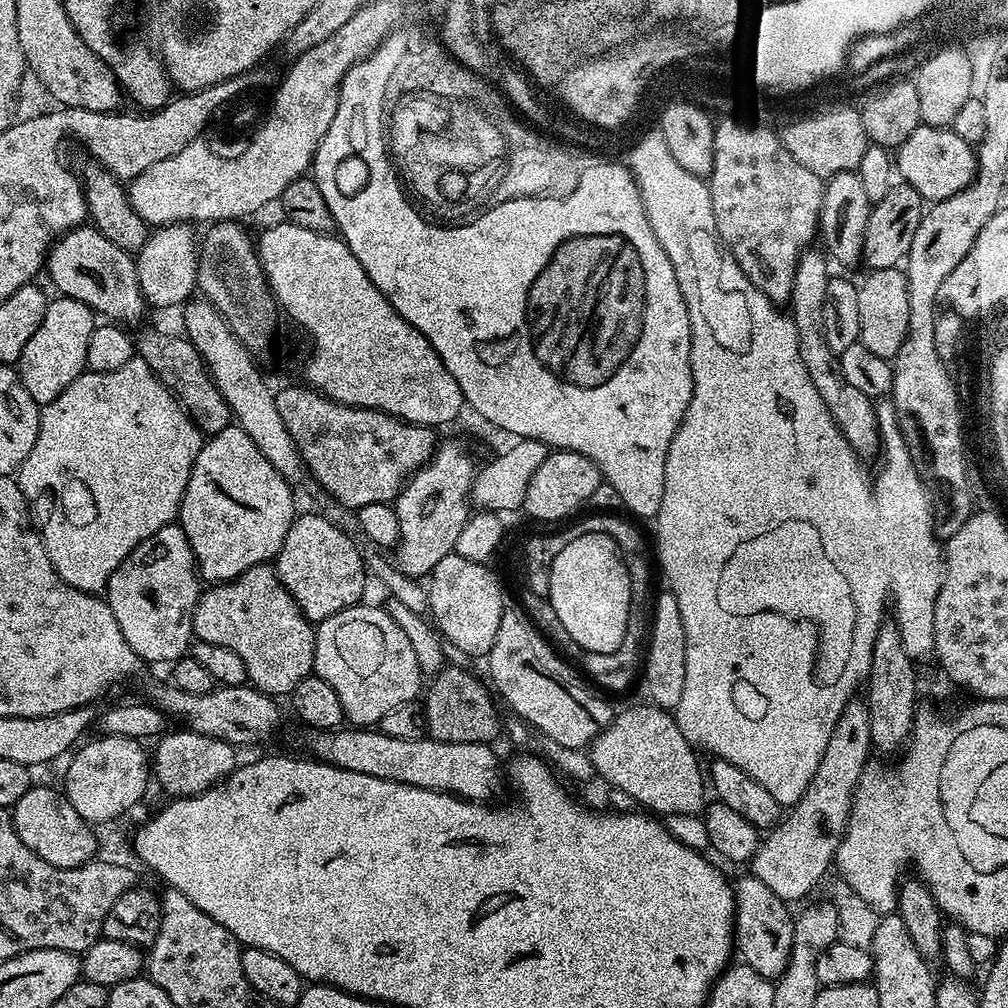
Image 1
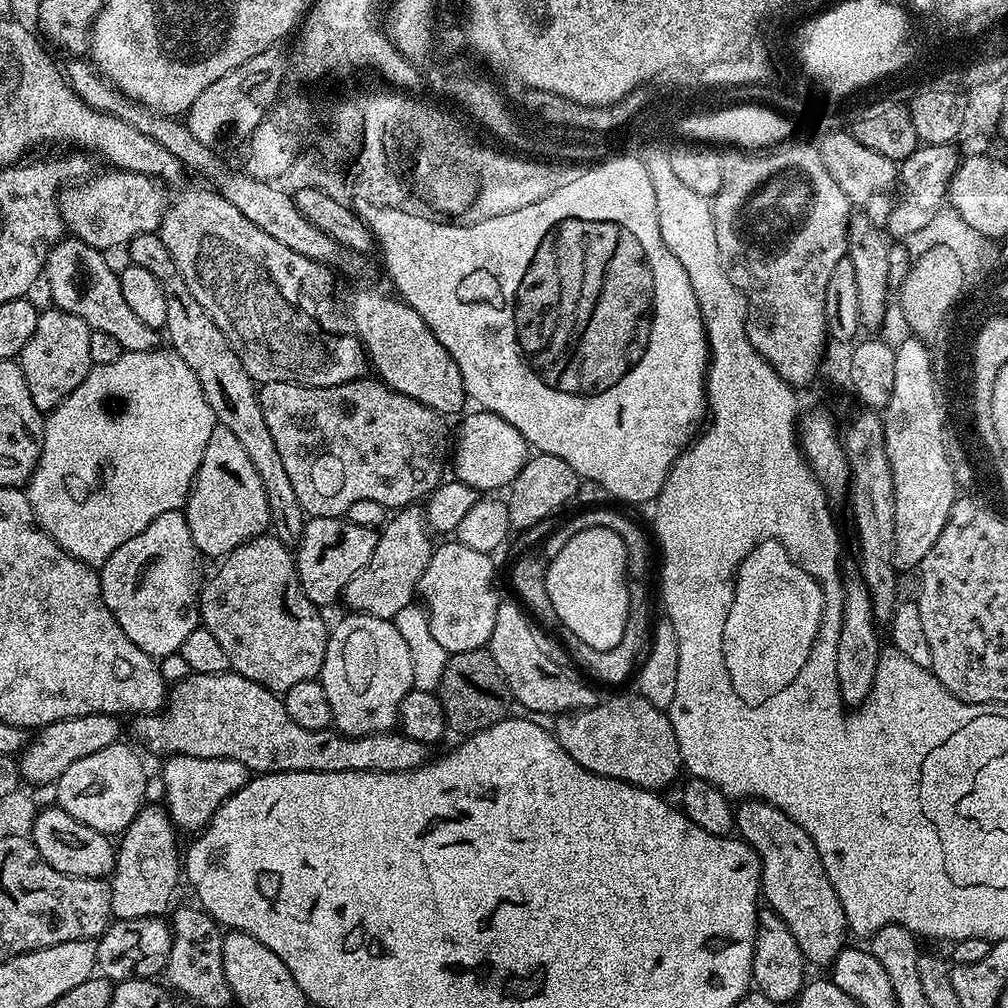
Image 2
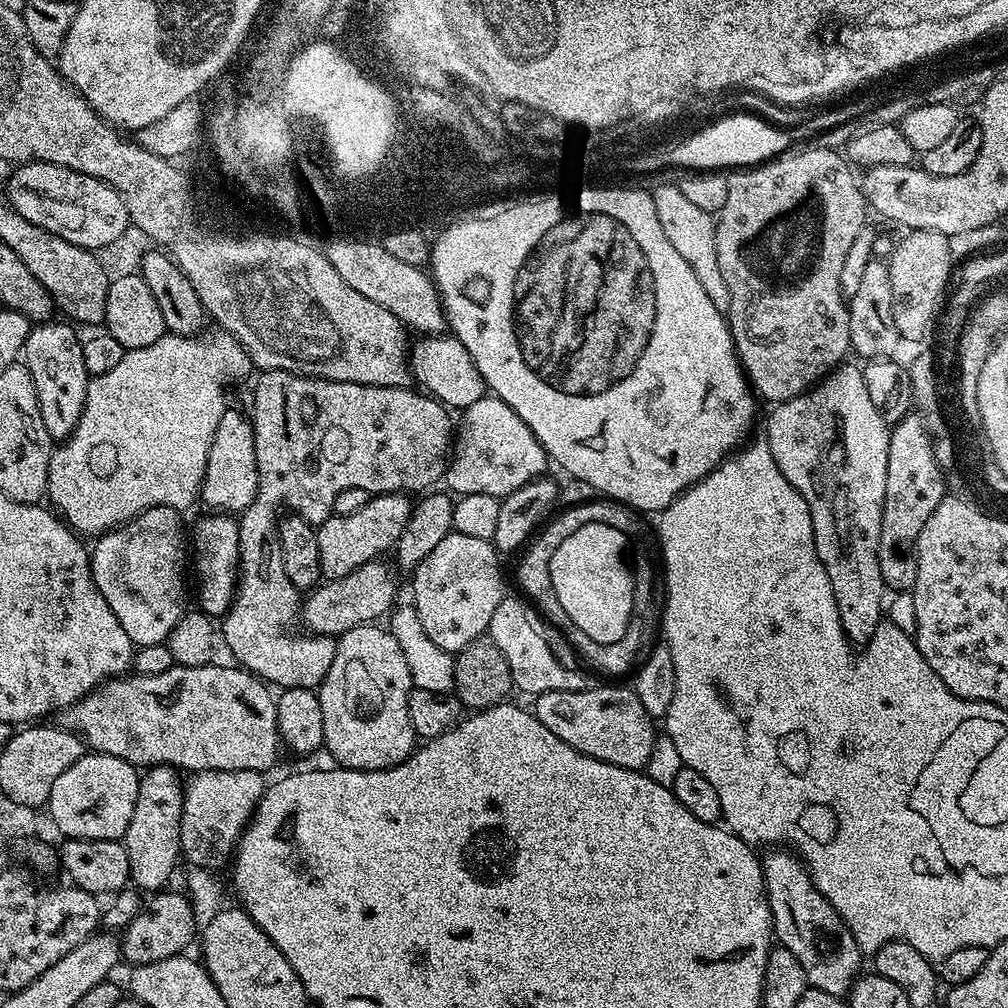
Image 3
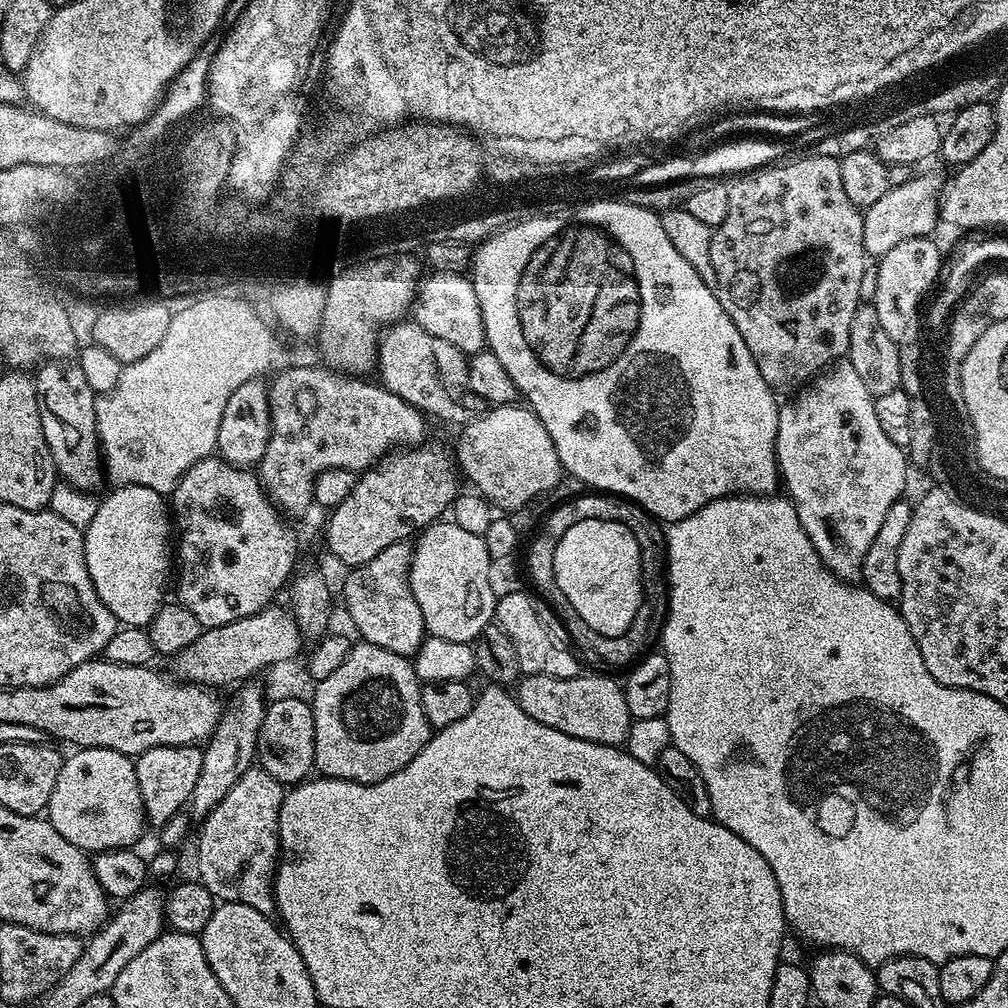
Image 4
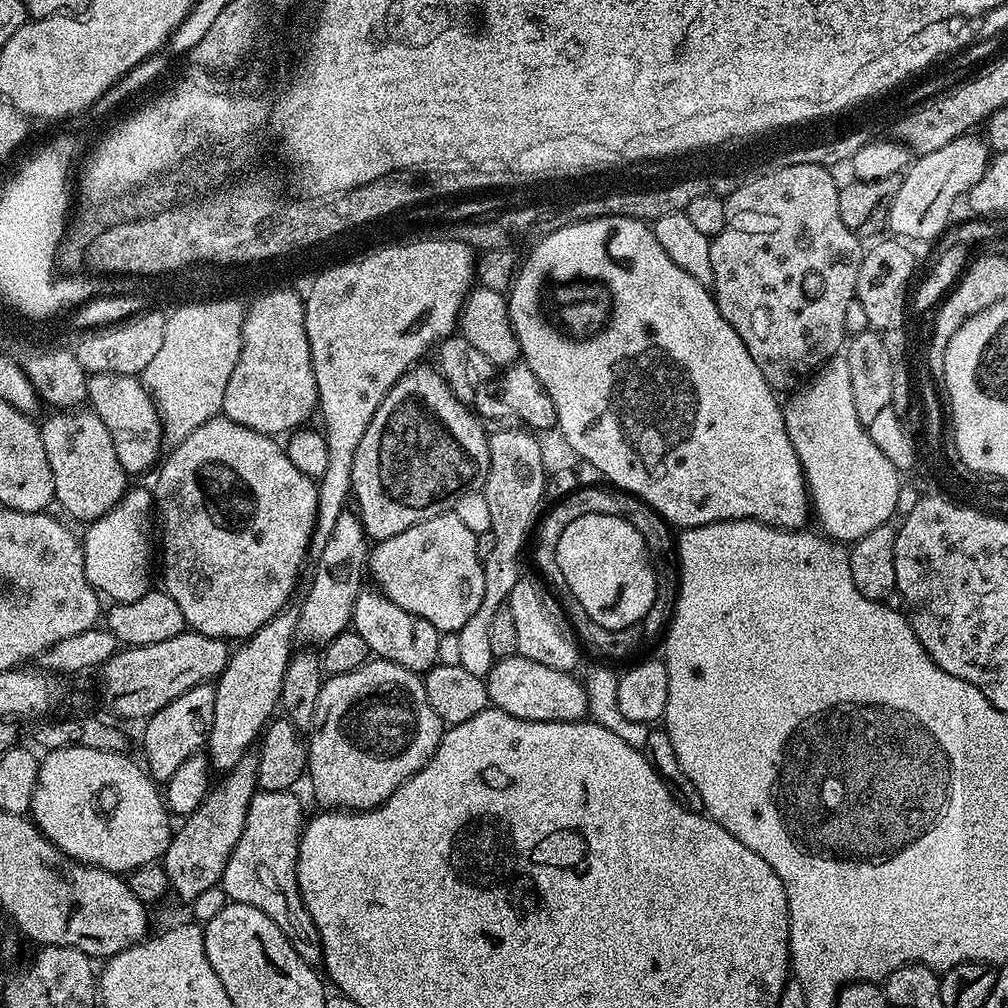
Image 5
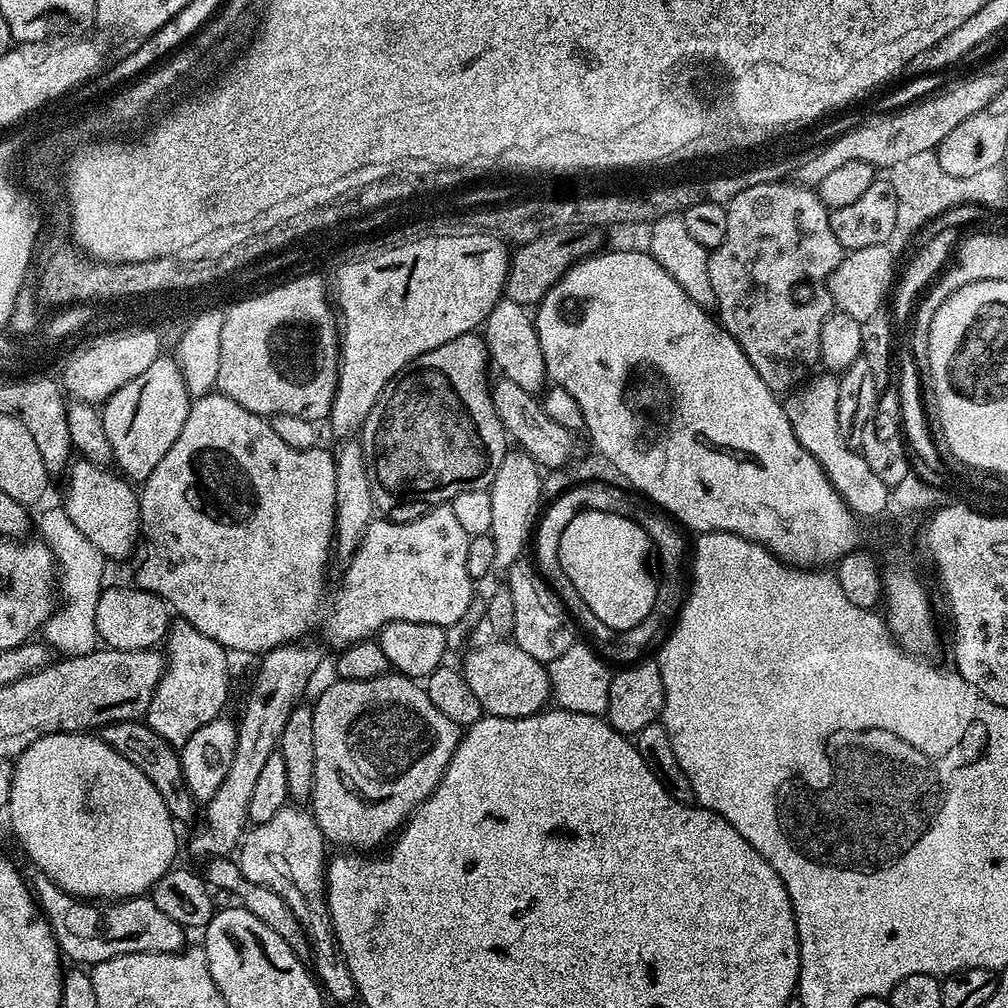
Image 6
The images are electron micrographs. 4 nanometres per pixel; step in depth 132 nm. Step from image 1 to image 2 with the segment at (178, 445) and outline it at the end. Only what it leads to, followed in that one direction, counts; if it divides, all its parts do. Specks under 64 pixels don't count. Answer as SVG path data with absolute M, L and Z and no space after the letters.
M124 351L115 362L93 364L86 378L44 421L40 460L26 485L37 524L76 560L93 566L104 564L122 542L142 534L158 514L179 512L187 505L206 442L217 426L194 370L175 352Z

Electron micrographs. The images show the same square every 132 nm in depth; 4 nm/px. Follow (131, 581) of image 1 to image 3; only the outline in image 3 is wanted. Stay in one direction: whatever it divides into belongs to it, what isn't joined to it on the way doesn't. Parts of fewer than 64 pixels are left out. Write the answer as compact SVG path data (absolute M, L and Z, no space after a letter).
M154 506L111 532L103 533L90 552L92 581L122 622L122 630L136 646L163 644L186 611L184 563L190 560L190 540L184 536L181 513L170 506Z

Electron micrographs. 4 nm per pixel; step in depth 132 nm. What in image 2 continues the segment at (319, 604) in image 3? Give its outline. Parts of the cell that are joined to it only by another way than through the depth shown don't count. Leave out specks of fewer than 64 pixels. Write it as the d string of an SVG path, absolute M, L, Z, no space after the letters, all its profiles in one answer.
M409 506L399 509L385 523L376 541L370 562L344 587L343 603L348 603L353 613L374 616L383 620L395 616L415 599L421 576L434 551L433 533L430 531L423 507Z

